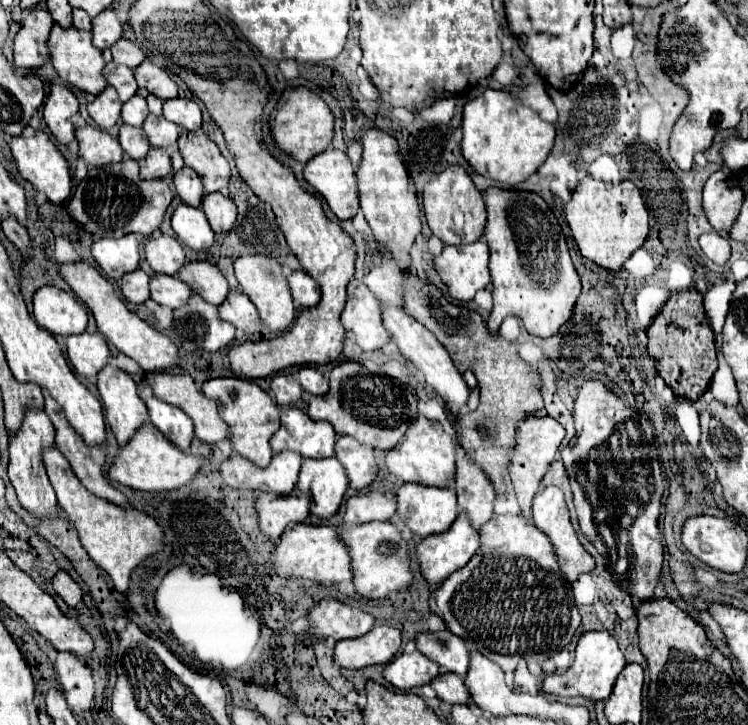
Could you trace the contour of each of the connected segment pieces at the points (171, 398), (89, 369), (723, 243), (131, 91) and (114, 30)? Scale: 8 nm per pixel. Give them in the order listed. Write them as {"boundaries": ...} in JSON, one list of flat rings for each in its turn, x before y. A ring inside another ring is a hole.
{"boundaries":[[[161,372,161,374,149,374,147,382,149,382,149,386,153,388,153,392,159,400,165,400,167,404,173,404,173,406,181,408,195,422,195,436,201,442,217,444,217,442,223,442,223,440,229,438,229,426,219,416,219,406,215,404,215,400,209,400,207,396,203,396,203,392,195,386,191,376,173,376,173,374]],[[77,334,67,338,67,358,85,378,95,378,109,362,109,348,101,334]],[[717,232,703,234,699,238,699,246,705,252,707,258,711,258,715,264,725,264,731,256,731,246,725,238,721,238]],[[109,62,103,68,103,76,107,78,107,82,111,86,117,88,121,102,127,102,131,96,137,94,137,82,135,82,135,76,133,76,131,68,127,68,123,64,117,64,117,62]],[[105,10,101,12,97,18,93,18,93,44,95,48,103,50,103,48,111,48,123,34,121,22,117,20,113,10]]]}

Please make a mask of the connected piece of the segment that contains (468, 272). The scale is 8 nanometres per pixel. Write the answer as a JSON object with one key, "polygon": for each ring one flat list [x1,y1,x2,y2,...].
{"polygon":[[477,240,471,244,445,246,443,252,435,258,435,268,437,268,439,276,443,278,443,282,447,284,449,294,459,302,469,302,469,300,473,300,473,296,479,288,485,288,491,282,487,260,489,260,489,248,483,240]]}

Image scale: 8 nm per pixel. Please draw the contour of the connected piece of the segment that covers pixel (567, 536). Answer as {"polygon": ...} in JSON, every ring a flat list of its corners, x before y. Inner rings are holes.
{"polygon":[[547,486,547,488,543,488,541,492,535,494,535,498,533,498,533,524,543,534,547,534,549,542,553,544,559,568,567,576,569,582,573,582,581,572,591,572,595,568,593,556,581,546,581,542,579,542,579,538,573,530,573,524,571,524,571,518,569,518,569,508,565,504,563,492,557,486]]}

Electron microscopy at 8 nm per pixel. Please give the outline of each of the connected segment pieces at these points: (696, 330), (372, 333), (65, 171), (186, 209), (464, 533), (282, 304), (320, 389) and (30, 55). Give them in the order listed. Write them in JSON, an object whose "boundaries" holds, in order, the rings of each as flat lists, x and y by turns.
{"boundaries":[[[683,288,673,292,657,318,647,328,647,350,657,360,657,374,673,388,677,396,697,400,709,386,713,372,717,370,715,336,707,322,703,308,703,294,697,288]],[[351,280,347,286,347,306,341,314,341,322,355,334,363,350,379,350,391,342,391,334,383,328,381,302,359,280]],[[27,126,21,136,11,138,11,152,17,164,19,174,29,180,39,192,43,192,53,204,61,204,71,194,71,172,65,156,57,150,57,146,49,140,49,136,43,130,33,130]],[[181,204,171,216,171,226,177,238,191,250,209,250,213,246,215,234,201,208]],[[459,512,457,520,453,522,453,526,447,532,431,534,425,540,419,542,417,558,421,562,421,574,425,576,425,580,429,580,433,584,441,584,449,574,453,574,455,570,463,568,479,548,481,548,481,534,479,534,479,530,475,530,471,526,471,520,469,520,467,512]],[[263,254,239,256,235,260,235,276,237,276,237,282,243,288,243,292,257,306,263,324,267,324,275,332,281,332,281,330,285,330,293,322,293,318,295,318,293,296,291,296,287,278,285,278,285,274,281,270,281,264,275,258,263,256]],[[303,366,299,372,299,380,305,392,313,394,313,396,323,396,329,390,329,382,327,378,313,366]],[[31,10,15,36,13,60,21,68,39,68,51,56,47,48,47,38,53,28,53,18,47,10]]]}

